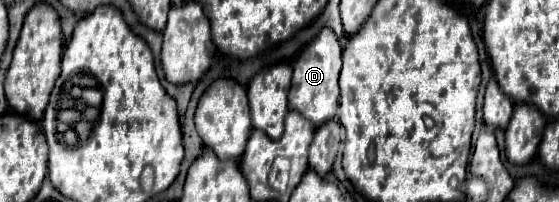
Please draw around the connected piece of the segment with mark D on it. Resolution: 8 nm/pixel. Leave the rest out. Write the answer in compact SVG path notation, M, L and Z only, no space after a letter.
M324 28L296 58L294 76L288 94L288 104L292 110L300 112L306 120L310 120L316 128L336 118L338 110L338 76L342 68L342 48L336 34L330 28Z

